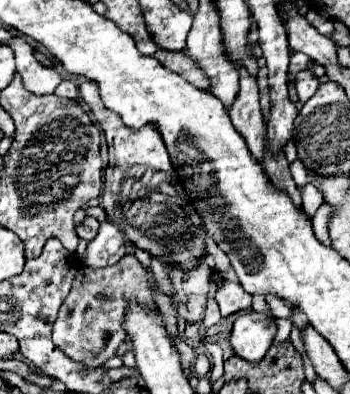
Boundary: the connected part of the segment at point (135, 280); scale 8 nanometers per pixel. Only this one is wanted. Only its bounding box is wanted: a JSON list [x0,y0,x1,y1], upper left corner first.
[52,255,166,367]

